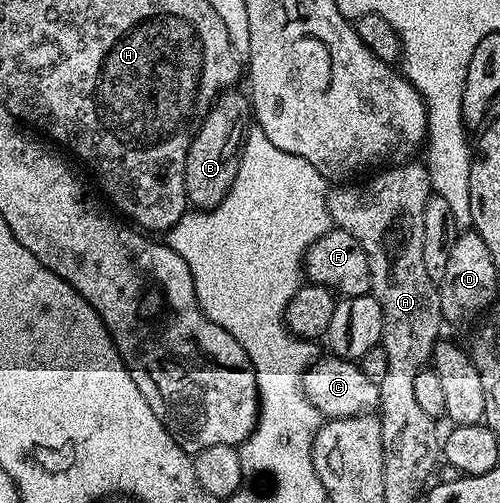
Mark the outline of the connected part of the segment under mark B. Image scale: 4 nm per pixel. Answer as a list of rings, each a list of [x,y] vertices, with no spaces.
[[[224,91],[211,102],[208,113],[200,122],[196,134],[192,137],[190,147],[186,151],[186,163],[184,164],[184,182],[186,183],[186,195],[188,204],[193,210],[207,211],[218,207],[222,199],[230,191],[230,187],[236,178],[238,163],[242,159],[246,125],[240,120],[250,109],[250,101],[247,96],[236,91]]]

